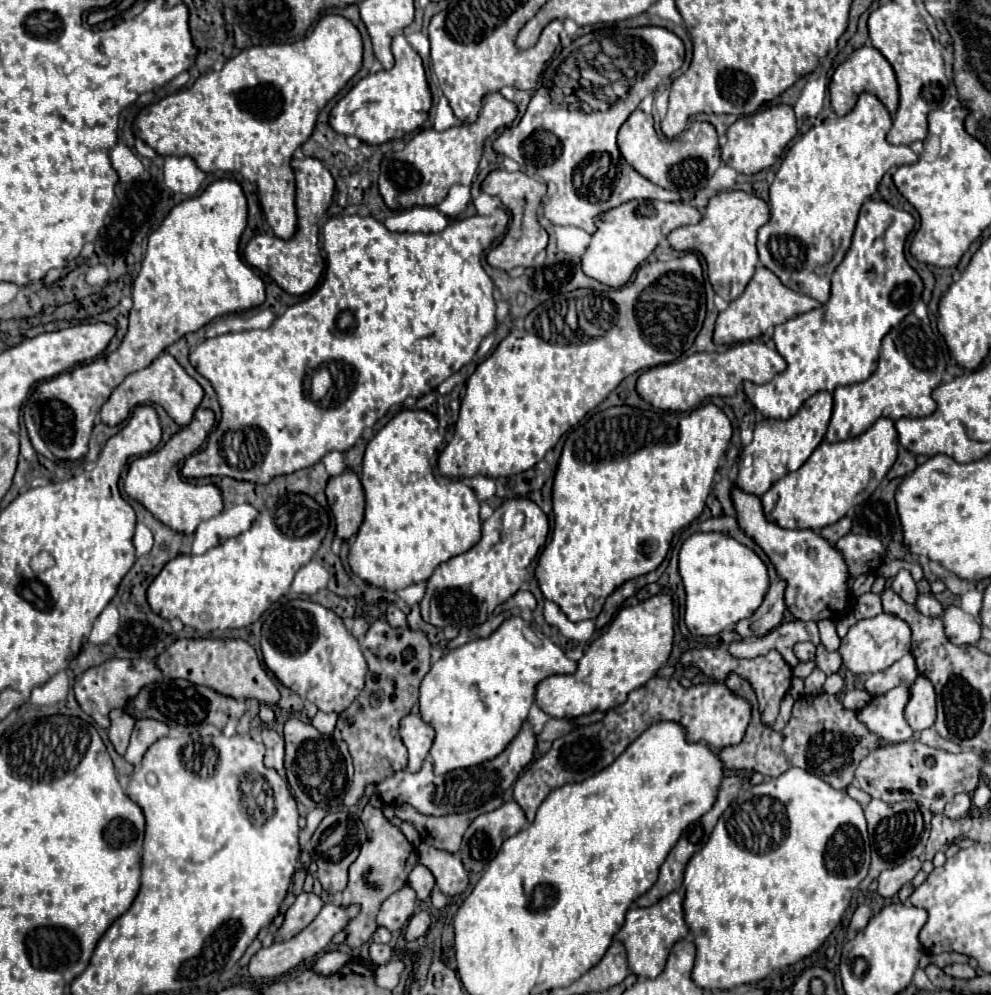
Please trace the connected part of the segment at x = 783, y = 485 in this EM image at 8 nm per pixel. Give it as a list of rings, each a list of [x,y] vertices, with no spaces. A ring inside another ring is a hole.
[[[880,418],[864,434],[844,442],[822,442],[812,456],[796,470],[780,478],[768,492],[776,496],[770,510],[770,520],[782,528],[820,530],[846,516],[846,512],[862,500],[868,500],[888,474],[896,460],[898,434],[894,420]]]

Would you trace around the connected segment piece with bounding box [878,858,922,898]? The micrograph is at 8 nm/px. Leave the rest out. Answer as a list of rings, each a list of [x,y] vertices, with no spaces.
[[[914,858],[914,860],[906,860],[904,864],[900,864],[900,866],[892,868],[892,870],[882,872],[880,878],[878,878],[878,894],[880,894],[882,898],[892,898],[892,896],[896,896],[898,890],[900,890],[906,882],[910,882],[920,868],[922,868],[922,862],[920,862],[918,858]]]

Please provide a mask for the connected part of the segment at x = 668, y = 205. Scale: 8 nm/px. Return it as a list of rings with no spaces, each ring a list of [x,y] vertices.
[[[630,200],[618,208],[612,208],[598,216],[596,232],[592,242],[582,256],[582,270],[586,276],[606,284],[606,286],[624,286],[634,270],[654,252],[654,248],[674,230],[688,224],[698,224],[702,214],[682,202],[658,202],[658,200]]]

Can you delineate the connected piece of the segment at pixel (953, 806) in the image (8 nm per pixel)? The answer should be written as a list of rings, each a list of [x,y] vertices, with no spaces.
[[[956,794],[944,808],[944,814],[948,818],[960,818],[960,816],[966,816],[968,810],[972,806],[972,800],[968,794]]]

